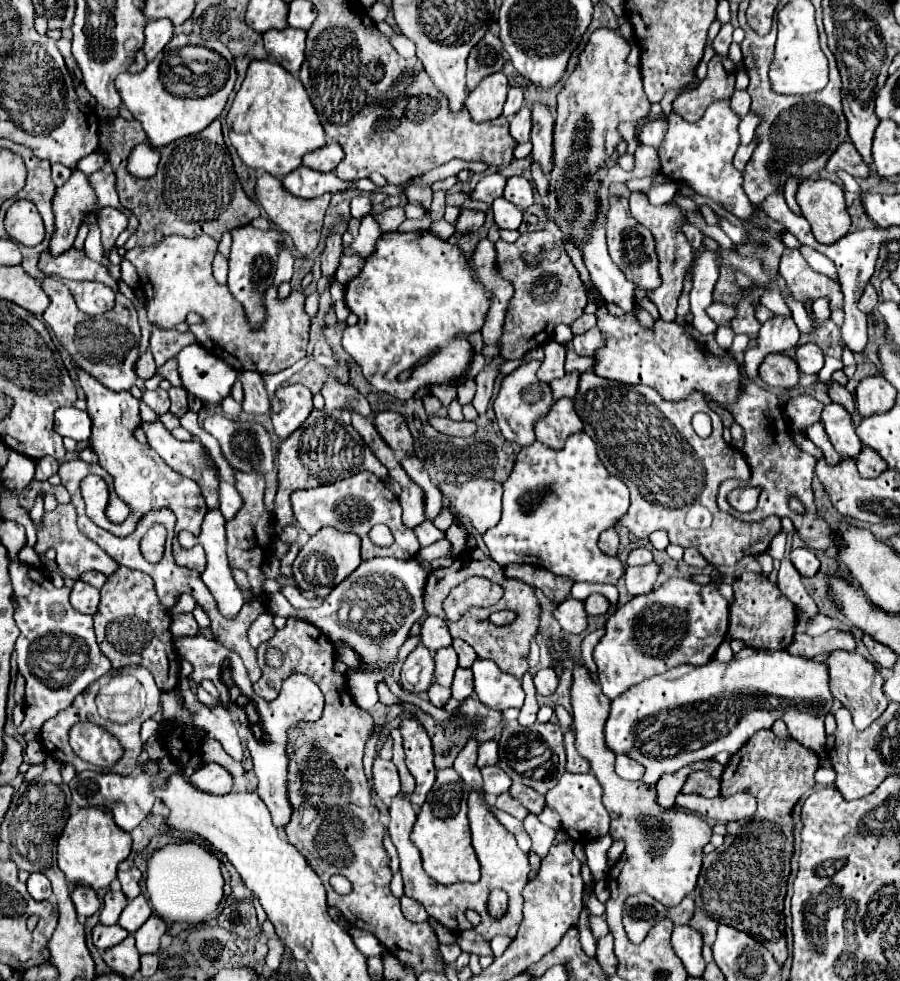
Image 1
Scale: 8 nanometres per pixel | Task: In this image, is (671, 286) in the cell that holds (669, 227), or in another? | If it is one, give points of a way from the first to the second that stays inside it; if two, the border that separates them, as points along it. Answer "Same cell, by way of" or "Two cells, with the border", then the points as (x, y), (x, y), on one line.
Same cell, by way of (670, 283)

